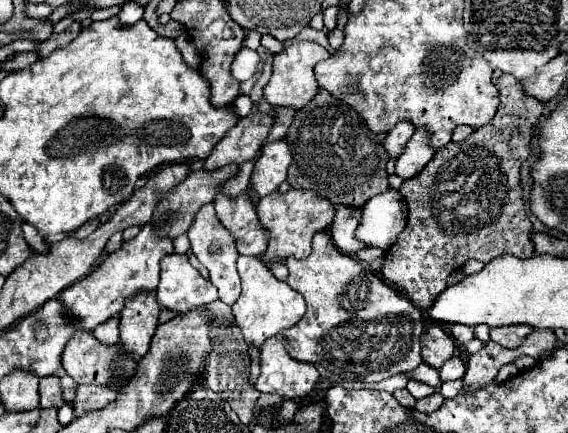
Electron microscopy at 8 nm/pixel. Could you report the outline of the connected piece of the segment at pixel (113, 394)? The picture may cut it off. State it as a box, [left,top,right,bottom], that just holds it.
[73,386,117,416]

